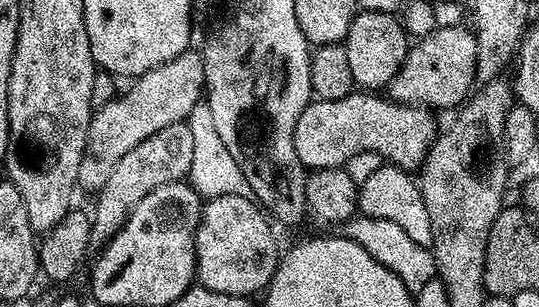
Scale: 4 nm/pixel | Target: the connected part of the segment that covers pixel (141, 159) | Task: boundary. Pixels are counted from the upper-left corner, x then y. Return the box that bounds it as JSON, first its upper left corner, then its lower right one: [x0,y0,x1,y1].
[90,122,194,248]

